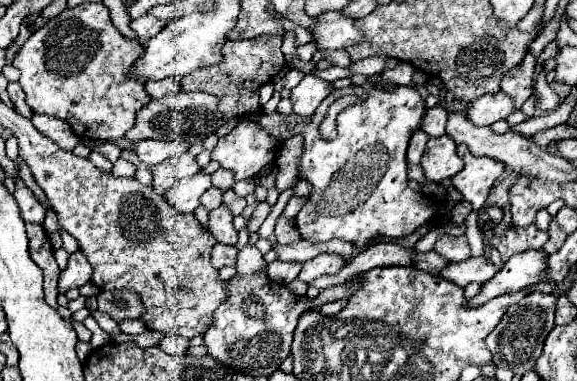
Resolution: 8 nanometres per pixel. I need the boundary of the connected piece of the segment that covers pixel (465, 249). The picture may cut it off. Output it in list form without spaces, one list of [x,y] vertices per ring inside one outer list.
[[[442,236],[438,242],[436,242],[436,248],[434,248],[438,254],[442,254],[448,262],[462,262],[466,258],[472,256],[470,252],[470,246],[466,242],[466,236]]]

